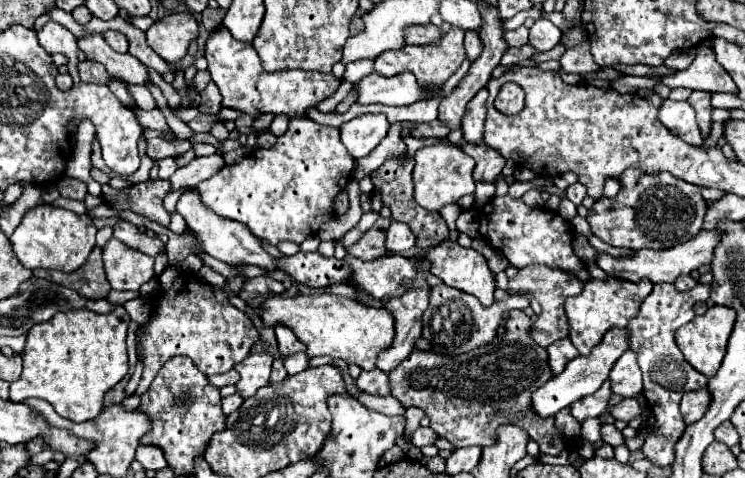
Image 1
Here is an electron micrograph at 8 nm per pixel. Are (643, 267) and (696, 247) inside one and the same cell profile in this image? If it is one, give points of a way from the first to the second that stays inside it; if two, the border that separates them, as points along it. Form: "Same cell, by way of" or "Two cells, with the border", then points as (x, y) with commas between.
Same cell, by way of (669, 257)

